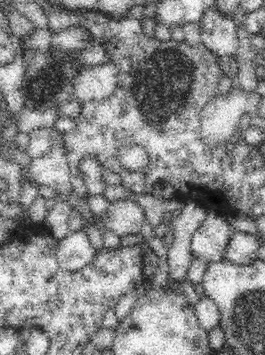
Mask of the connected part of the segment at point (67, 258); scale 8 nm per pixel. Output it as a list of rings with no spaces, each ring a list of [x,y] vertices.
[[[85,231],[70,232],[56,242],[56,257],[63,271],[79,271],[94,260],[96,251]]]

